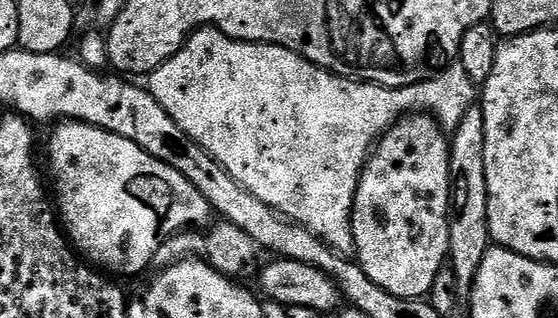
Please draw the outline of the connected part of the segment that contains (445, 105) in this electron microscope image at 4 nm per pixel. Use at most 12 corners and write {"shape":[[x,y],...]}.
{"shape":[[212,26],[147,91],[233,181],[346,258],[385,131],[475,104],[334,76]]}

